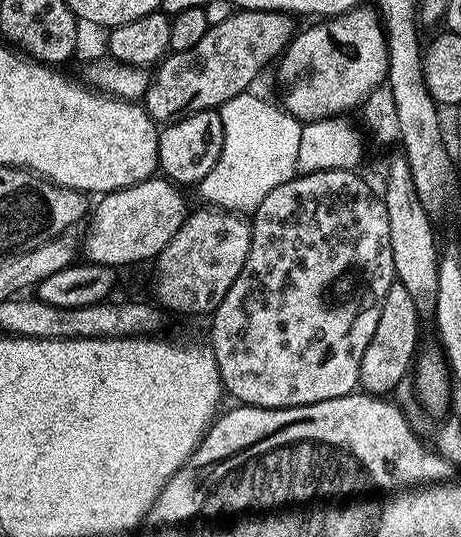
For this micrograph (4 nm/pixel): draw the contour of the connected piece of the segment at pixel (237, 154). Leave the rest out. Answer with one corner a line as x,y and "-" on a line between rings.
244,92
233,96
222,106
218,107
223,121
223,147
219,153
217,164
197,184
197,190
203,193
208,207
218,208
223,212
253,212
281,184
296,177
298,164
298,142
301,124
298,119
291,117
285,110
270,106
252,92

